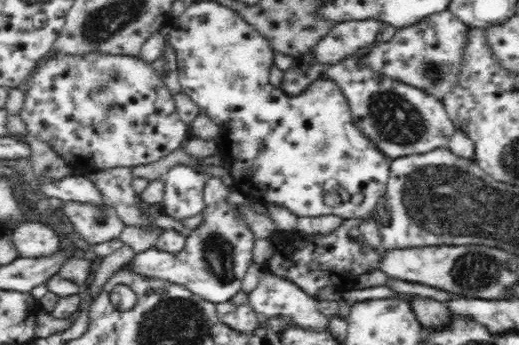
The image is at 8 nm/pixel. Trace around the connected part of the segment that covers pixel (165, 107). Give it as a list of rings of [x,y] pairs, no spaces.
[[[91,52],[83,55],[83,59],[67,59],[67,54],[59,54],[59,59],[51,59],[51,63],[38,68],[39,75],[35,75],[31,91],[23,91],[25,107],[19,113],[20,118],[29,134],[47,142],[67,164],[85,173],[153,163],[181,148],[190,137],[189,125],[177,114],[173,95],[158,71],[138,56]]]

